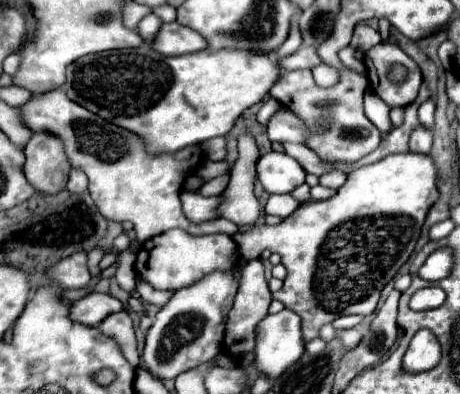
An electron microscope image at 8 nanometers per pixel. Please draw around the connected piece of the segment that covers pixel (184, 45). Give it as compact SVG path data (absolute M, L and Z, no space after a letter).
M178 22L162 24L156 36L146 44L164 56L184 56L206 48L206 42L204 38L200 38L200 34L188 30L186 26L180 26Z

